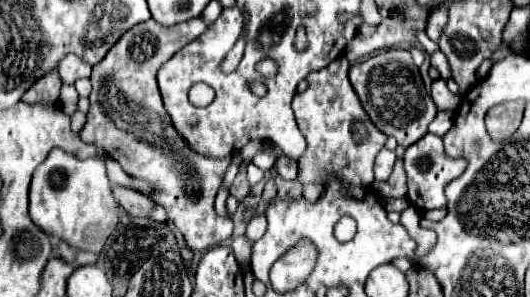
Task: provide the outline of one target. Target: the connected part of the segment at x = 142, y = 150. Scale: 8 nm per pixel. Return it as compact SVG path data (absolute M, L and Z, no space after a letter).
M194 18L176 26L162 26L154 20L148 20L130 28L110 48L108 56L96 64L96 68L92 68L92 108L88 112L88 122L80 132L84 142L96 146L108 158L114 158L126 174L154 184L156 192L150 198L168 212L168 220L176 224L192 250L208 250L232 236L232 220L214 212L214 198L226 168L232 164L232 156L224 160L196 156L196 152L192 152L184 140L180 140L162 106L156 72L176 52L196 40L206 28L208 24L202 18Z

